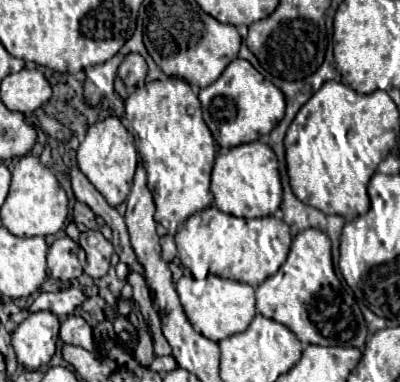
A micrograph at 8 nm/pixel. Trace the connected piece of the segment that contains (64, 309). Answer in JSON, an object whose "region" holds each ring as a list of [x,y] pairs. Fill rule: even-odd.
{"region":[[[66,288],[60,292],[40,292],[40,296],[28,306],[28,312],[48,310],[56,316],[72,316],[74,310],[84,302],[84,292],[80,288]]]}

